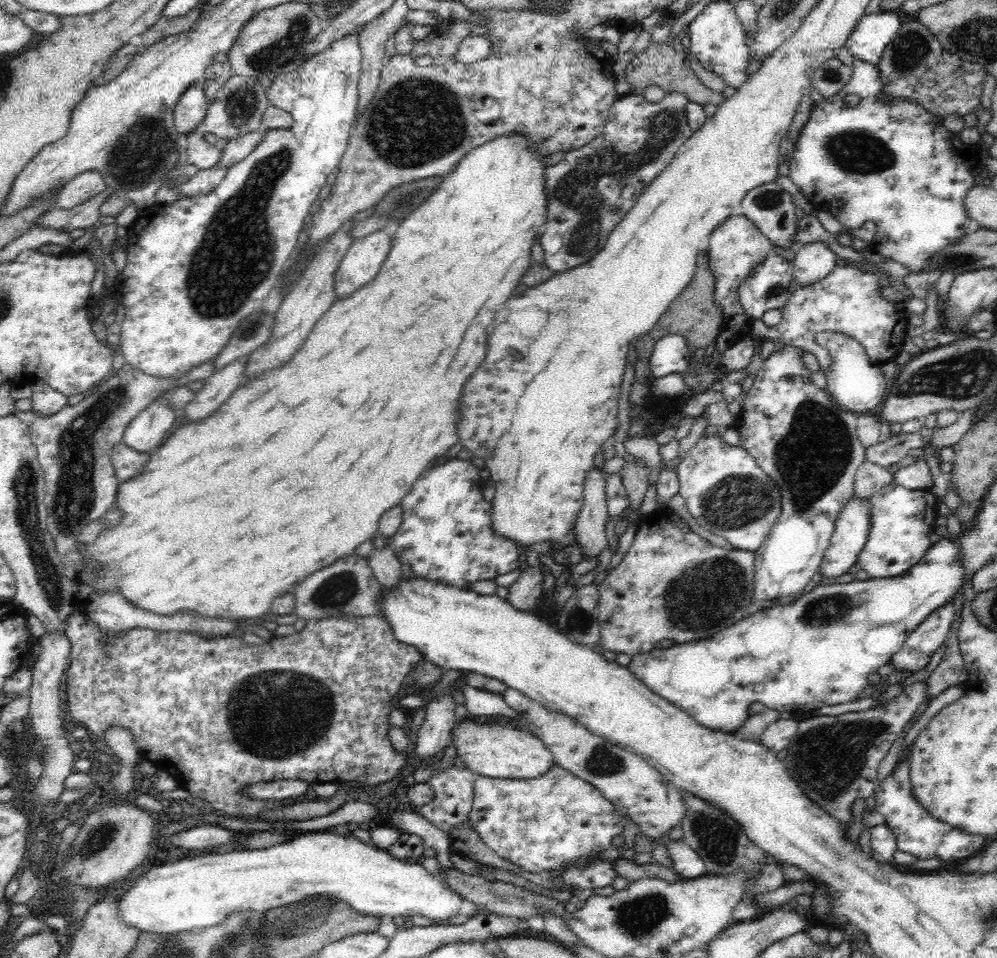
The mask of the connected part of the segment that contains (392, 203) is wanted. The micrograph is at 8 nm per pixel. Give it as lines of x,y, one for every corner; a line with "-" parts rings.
443,177
420,178
412,182
404,182
400,186
392,186
374,207
374,215
388,217
388,222
402,222
412,214
433,193

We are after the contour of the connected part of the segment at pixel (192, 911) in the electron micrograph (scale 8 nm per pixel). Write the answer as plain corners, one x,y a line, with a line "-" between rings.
329,829
302,833
296,838
289,838
287,842
262,849
200,855
177,860
172,864
166,861
154,865
123,894
119,918
142,932
164,936
194,928
216,926
216,922
222,922
230,912
236,910
252,909
267,912
316,896
332,897
334,900
347,903
360,913
376,916
385,921
394,916
403,916
407,919
411,916
424,916
442,922
459,916
464,900
446,882
442,882
437,874
429,874
419,862
401,861
386,851
362,843
350,835
338,835

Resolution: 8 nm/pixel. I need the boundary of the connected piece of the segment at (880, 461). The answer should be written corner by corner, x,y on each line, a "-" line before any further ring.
920,431
913,434
900,433
899,436
891,437
887,442
865,448
865,460
886,469
890,464
902,460
908,450
918,448
922,451
924,446
925,442

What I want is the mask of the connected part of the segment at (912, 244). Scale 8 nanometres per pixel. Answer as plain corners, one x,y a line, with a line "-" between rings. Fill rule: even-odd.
856,59
850,82
834,96
814,102
808,120
794,142
794,151
789,154
789,176
817,212
830,212
844,229
851,231
866,222
874,222
877,232
873,247
886,258
906,266
910,273
919,272
934,252
966,234
970,217
962,205
962,198
975,184
976,148
960,141
959,134
943,126
934,127
934,122
940,120
924,111
918,103
895,98
893,103
885,104
878,99
880,93
876,64
-
848,94
860,96
861,101
855,108
844,103
844,96

